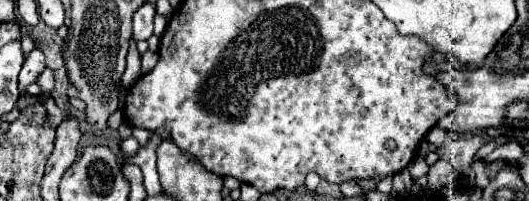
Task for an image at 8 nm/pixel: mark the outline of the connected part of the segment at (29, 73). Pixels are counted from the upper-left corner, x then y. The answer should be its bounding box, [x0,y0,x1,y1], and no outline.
[20,48,46,92]

